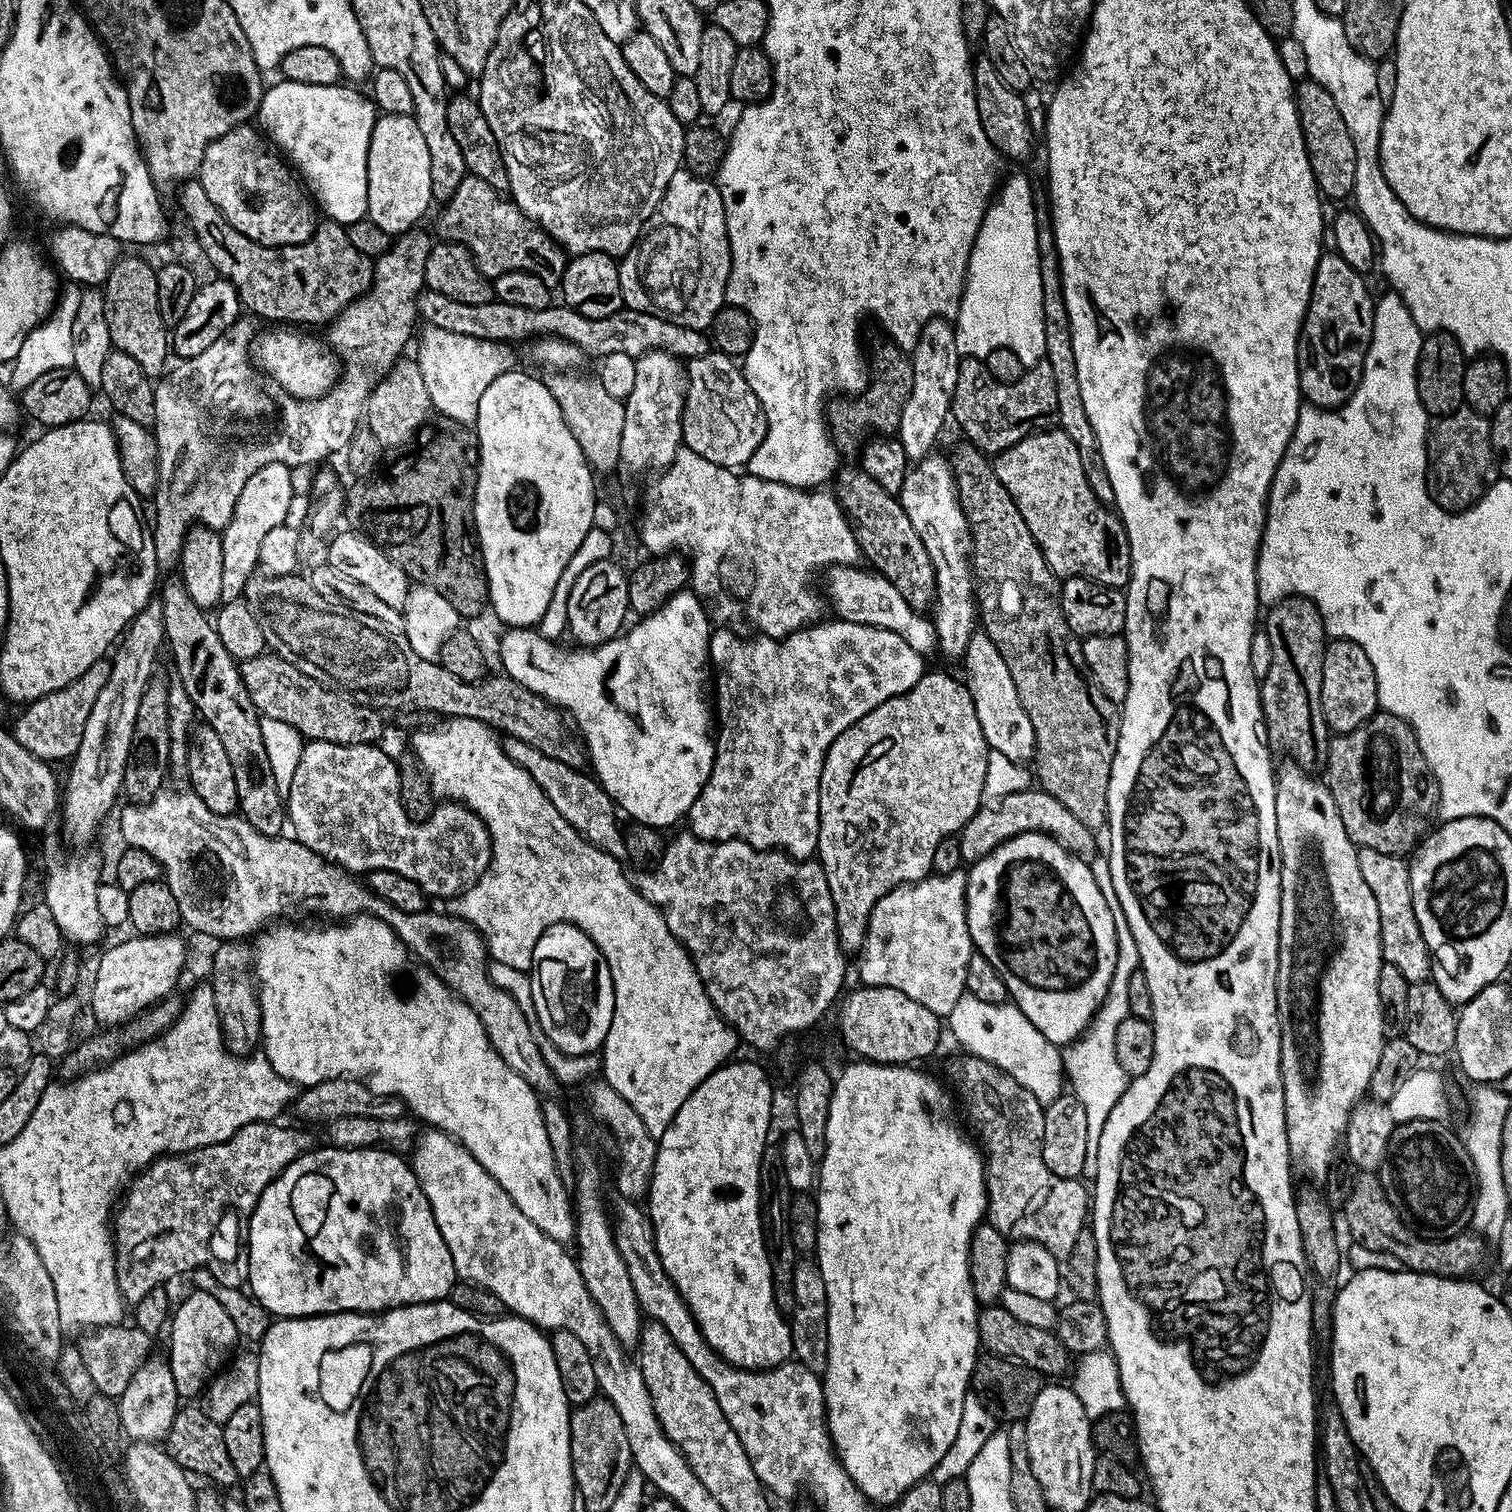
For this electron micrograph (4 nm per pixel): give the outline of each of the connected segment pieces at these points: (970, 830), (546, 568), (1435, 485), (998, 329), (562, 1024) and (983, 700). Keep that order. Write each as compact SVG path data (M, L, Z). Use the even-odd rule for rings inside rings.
M1031 786L1021 792L1008 793L998 802L981 806L976 811L974 818L970 818L970 822L966 822L966 826L958 833L962 861L975 862L986 858L986 854L1002 846L1010 838L1027 832L1044 832L1048 836L1053 836L1073 856L1092 858L1096 852L1096 840L1092 837L1095 836L1093 829L1078 822L1078 818L1074 818L1074 814L1070 814L1070 810L1066 810L1066 806L1058 802L1058 798Z
M519 370L504 372L501 375L504 380L494 378L494 382L490 382L490 386L486 386L488 396L482 394L484 404L480 404L480 421L477 425L481 432L481 439L484 440L484 476L480 478L478 511L480 535L483 536L484 553L488 560L488 602L491 611L496 611L497 618L504 623L504 626L532 628L539 625L542 614L546 614L546 606L550 606L550 598L554 598L554 586L558 586L558 578L562 574L562 570L566 570L566 562L570 562L570 558L574 558L574 550L578 550L578 546L582 546L582 538L586 538L586 534L593 527L592 519L598 495L596 495L596 484L592 481L594 469L584 456L582 447L574 440L566 422L560 424L560 420L563 418L562 411L559 410L557 402L552 404L554 396L550 394L543 379L539 375L531 376L530 373L519 372ZM516 416L532 416L532 424L516 424ZM488 424L492 424L492 432L484 432L484 428L488 428Z
M1461 406L1449 416L1435 417L1428 426L1428 491L1433 500L1449 510L1463 510L1477 504L1498 479L1496 455L1492 449L1489 417Z
M1012 176L999 185L978 230L978 238L968 259L968 275L954 316L957 350L960 357L983 358L995 348L1009 348L1025 366L1039 364L1046 350L1046 330L1042 310L1042 274L1036 237L1036 206L1032 184L1024 176Z
M552 924L538 938L530 973L536 1018L551 1043L567 1056L599 1053L614 1014L614 982L600 947L576 924Z
M977 630L972 633L962 663L968 671L969 677L967 676L966 683L974 698L974 710L978 710L978 722L982 722L982 734L986 738L989 749L1004 754L1016 764L1023 765L1031 761L1036 754L1034 726L1026 710L1022 710L1022 702L1018 698L1014 678L1010 678L1010 670L987 631Z

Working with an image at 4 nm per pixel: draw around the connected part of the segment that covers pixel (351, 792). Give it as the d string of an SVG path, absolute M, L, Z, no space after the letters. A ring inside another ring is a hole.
M309 741L303 750L298 762L298 767L294 770L294 777L291 779L291 785L286 789L286 816L293 828L293 837L300 844L314 851L329 863L336 864L340 868L344 868L353 874L369 874L373 871L392 871L398 873L408 880L420 886L423 893L427 897L434 898L438 892L449 892L450 895L457 896L464 892L481 877L482 873L488 869L489 862L492 860L492 836L488 832L488 828L480 818L469 808L455 801L445 801L435 805L428 815L427 819L411 820L405 812L405 808L401 806L401 790L398 778L400 771L392 757L387 751L376 745L370 744L354 744L354 745L338 745L336 743L326 743L326 741Z

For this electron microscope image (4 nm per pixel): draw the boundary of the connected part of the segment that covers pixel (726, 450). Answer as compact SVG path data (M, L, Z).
M710 350L705 356L691 361L687 365L686 373L687 396L684 400L684 413L681 416L683 443L690 450L694 450L694 454L702 454L706 462L714 462L723 468L736 470L739 469L739 464L740 467L747 465L754 450L758 450L768 423L754 390L750 390L746 382L741 365L733 357Z

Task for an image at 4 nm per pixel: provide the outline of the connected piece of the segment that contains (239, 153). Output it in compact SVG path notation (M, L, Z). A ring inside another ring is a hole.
M235 128L206 146L198 173L200 184L210 202L218 206L226 222L230 222L234 230L246 234L246 238L267 244L270 248L306 242L316 229L317 209L293 169L273 151L269 141L253 128Z

